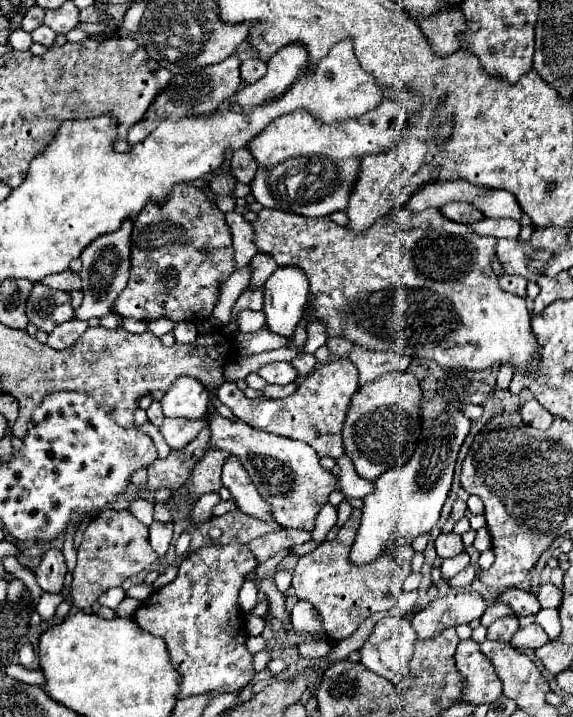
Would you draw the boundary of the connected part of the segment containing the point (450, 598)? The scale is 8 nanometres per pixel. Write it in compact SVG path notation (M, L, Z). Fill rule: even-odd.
M454 591L446 597L430 601L424 609L414 613L412 627L414 627L414 631L420 639L430 639L430 637L438 635L438 631L444 631L446 627L454 627L454 625L460 625L460 623L470 623L472 619L482 617L484 609L486 609L486 601L482 599L480 593L476 593L476 591Z

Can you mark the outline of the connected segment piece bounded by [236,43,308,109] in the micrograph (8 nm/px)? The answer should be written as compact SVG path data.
M290 43L280 47L270 57L266 75L260 81L240 89L236 95L236 103L242 109L250 109L256 107L258 103L272 101L274 97L282 95L290 87L290 83L294 83L300 69L306 67L306 61L308 49L302 43Z

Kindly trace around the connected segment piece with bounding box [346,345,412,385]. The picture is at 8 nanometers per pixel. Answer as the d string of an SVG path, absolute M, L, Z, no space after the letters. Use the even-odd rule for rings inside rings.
M352 345L346 359L350 359L360 371L360 385L390 371L406 371L412 361L408 355L398 355L394 351L372 351L362 345Z

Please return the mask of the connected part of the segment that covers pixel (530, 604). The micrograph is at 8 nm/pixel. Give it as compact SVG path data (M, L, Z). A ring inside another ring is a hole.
M506 589L506 593L500 595L500 601L508 603L516 615L536 615L540 611L538 597L526 589Z

